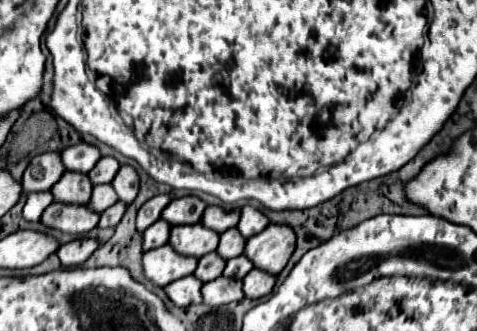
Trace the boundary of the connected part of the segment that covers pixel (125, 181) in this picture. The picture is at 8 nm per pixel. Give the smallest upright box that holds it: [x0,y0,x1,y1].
[112,165,138,201]

